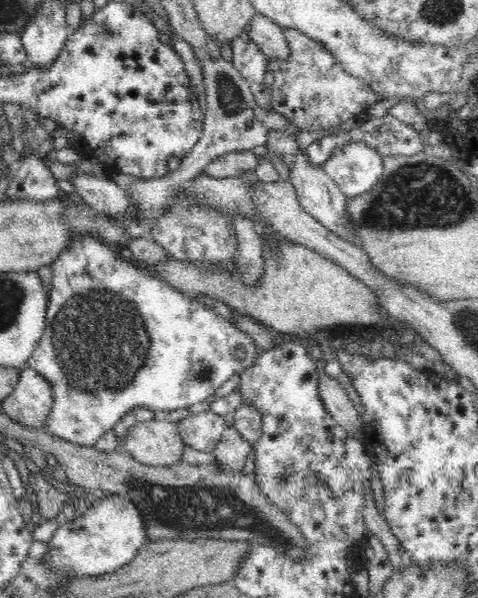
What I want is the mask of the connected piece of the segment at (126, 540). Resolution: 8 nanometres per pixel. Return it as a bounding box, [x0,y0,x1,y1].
[44,493,146,578]

